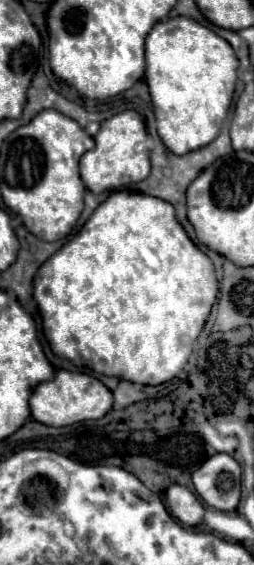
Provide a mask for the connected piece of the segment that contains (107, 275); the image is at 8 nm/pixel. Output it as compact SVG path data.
M114 191L94 213L92 217L84 223L84 227L80 229L78 235L74 235L64 247L60 247L36 273L34 277L34 299L38 303L40 315L42 315L42 327L44 327L44 335L50 343L50 349L56 357L68 359L72 361L76 367L98 373L98 375L110 375L110 377L120 377L132 383L140 383L140 385L160 385L166 383L170 379L174 379L182 367L186 365L190 353L192 353L192 345L198 339L210 309L216 301L216 293L218 293L218 281L214 275L214 265L210 261L208 255L204 255L186 235L186 231L182 229L182 225L178 223L176 215L174 215L174 207L158 197L146 195L146 193L138 193L138 191Z

